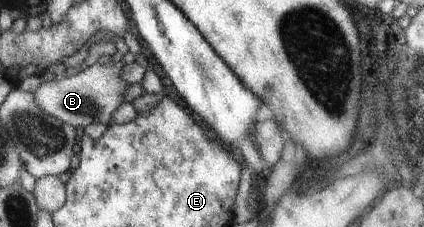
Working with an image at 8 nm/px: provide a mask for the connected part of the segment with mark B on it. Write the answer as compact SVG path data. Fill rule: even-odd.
M123 59L115 61L111 67L96 62L69 78L53 79L41 83L34 91L35 108L45 111L47 115L74 128L84 128L93 123L108 126L117 105L125 102L123 91L127 89L127 83L119 75L123 62Z

